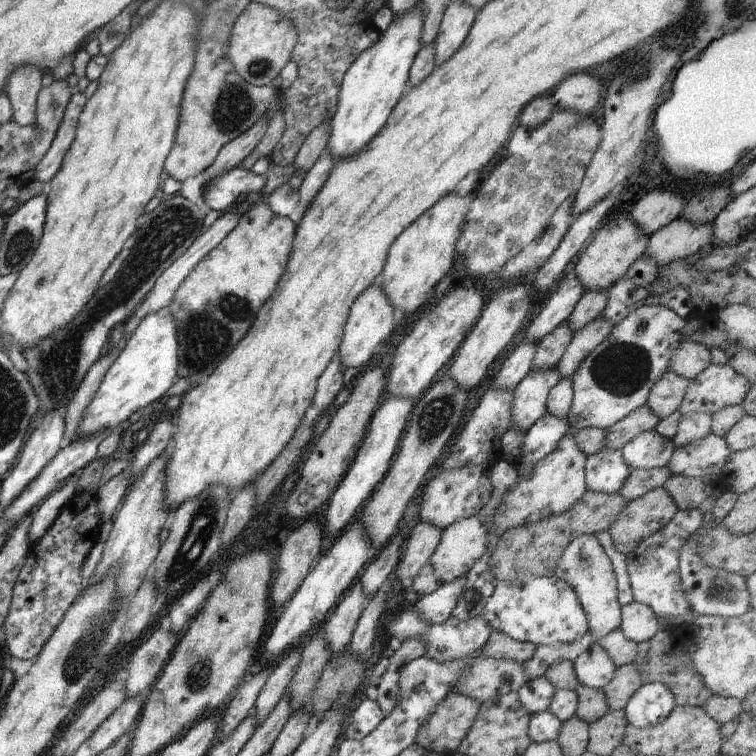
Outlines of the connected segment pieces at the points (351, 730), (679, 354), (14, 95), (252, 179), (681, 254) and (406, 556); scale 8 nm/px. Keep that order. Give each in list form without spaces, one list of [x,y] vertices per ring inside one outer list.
[[[362,700],[358,708],[352,712],[350,724],[344,728],[344,739],[360,740],[368,736],[383,720],[384,712],[375,700]]]
[[[683,340],[670,358],[668,371],[687,378],[689,381],[696,378],[702,370],[706,370],[713,362],[712,353],[706,345]]]
[[[20,68],[8,78],[8,86],[4,86],[12,107],[12,119],[20,126],[34,124],[42,77],[43,73],[36,68]]]
[[[236,167],[222,176],[212,178],[202,188],[200,204],[205,210],[224,212],[233,208],[248,194],[258,194],[264,188],[266,175],[256,175],[250,169]]]
[[[676,218],[650,236],[645,255],[657,266],[668,266],[672,260],[684,260],[707,246],[713,238],[712,224],[692,224]]]
[[[419,521],[410,530],[410,536],[406,540],[404,552],[396,568],[398,578],[403,583],[409,584],[412,578],[418,576],[422,566],[430,560],[432,553],[440,544],[442,531],[436,524],[427,521]]]

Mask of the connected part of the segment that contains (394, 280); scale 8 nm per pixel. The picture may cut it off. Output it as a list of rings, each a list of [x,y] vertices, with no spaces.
[[[458,194],[444,196],[432,206],[432,210],[424,212],[412,226],[408,226],[390,246],[381,286],[394,309],[402,310],[404,315],[411,315],[431,298],[434,286],[446,276],[453,264],[456,243],[473,200],[472,194],[466,198]]]

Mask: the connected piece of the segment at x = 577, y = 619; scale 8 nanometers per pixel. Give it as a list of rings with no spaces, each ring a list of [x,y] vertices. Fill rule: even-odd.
[[[526,574],[516,580],[498,580],[494,585],[494,593],[486,598],[481,613],[484,622],[488,622],[493,630],[537,646],[574,644],[588,632],[586,613],[577,594],[555,575],[537,577]]]

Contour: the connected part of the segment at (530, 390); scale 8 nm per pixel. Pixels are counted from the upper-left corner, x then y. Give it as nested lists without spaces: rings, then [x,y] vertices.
[[[532,368],[528,376],[513,390],[510,428],[518,428],[520,432],[526,433],[537,420],[546,416],[548,393],[559,380],[558,368]]]

